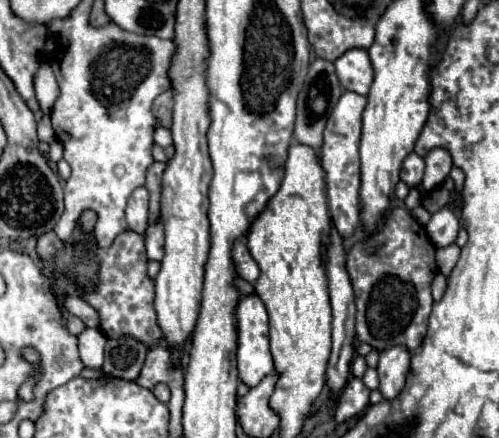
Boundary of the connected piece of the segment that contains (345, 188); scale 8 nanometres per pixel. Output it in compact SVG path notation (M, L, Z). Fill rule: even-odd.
M346 92L338 104L334 106L326 130L324 130L324 146L322 146L322 158L320 164L326 172L326 188L328 188L328 200L330 200L330 214L338 228L338 232L348 238L354 234L358 222L360 222L360 130L362 130L362 112L366 106L366 98L356 92Z

